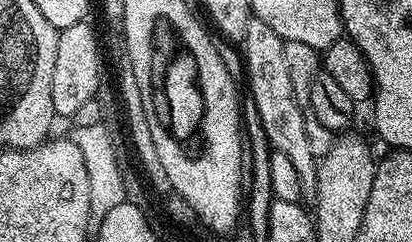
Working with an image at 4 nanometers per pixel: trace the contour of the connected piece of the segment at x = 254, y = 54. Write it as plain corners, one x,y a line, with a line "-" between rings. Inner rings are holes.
251,18
242,40
244,63
250,85
250,99
255,103
260,129
273,150
287,154
300,177
303,196
313,196
318,180
318,157
312,153
310,139
304,126
303,108
295,99
290,62
287,61
285,40
264,21

